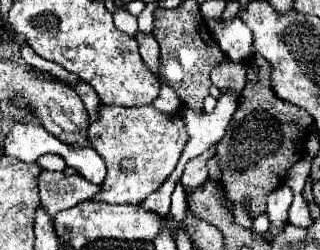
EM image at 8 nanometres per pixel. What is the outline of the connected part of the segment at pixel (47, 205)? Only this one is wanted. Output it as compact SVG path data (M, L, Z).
M43 170L39 176L39 196L41 206L53 220L53 216L81 200L93 198L101 192L101 186L87 182L83 176L65 176L63 172Z

